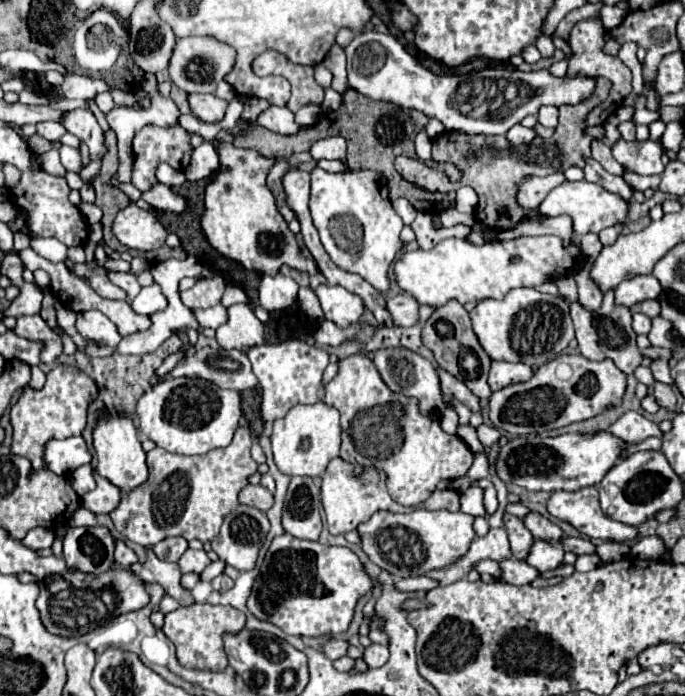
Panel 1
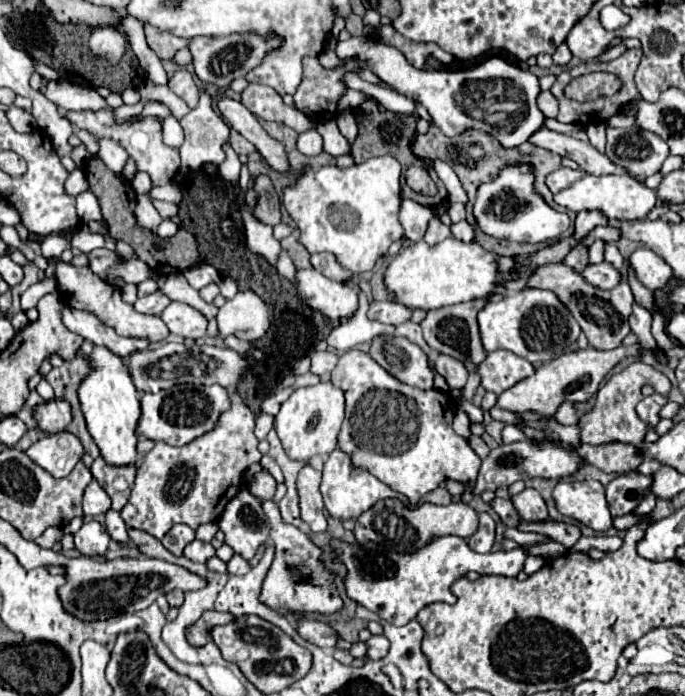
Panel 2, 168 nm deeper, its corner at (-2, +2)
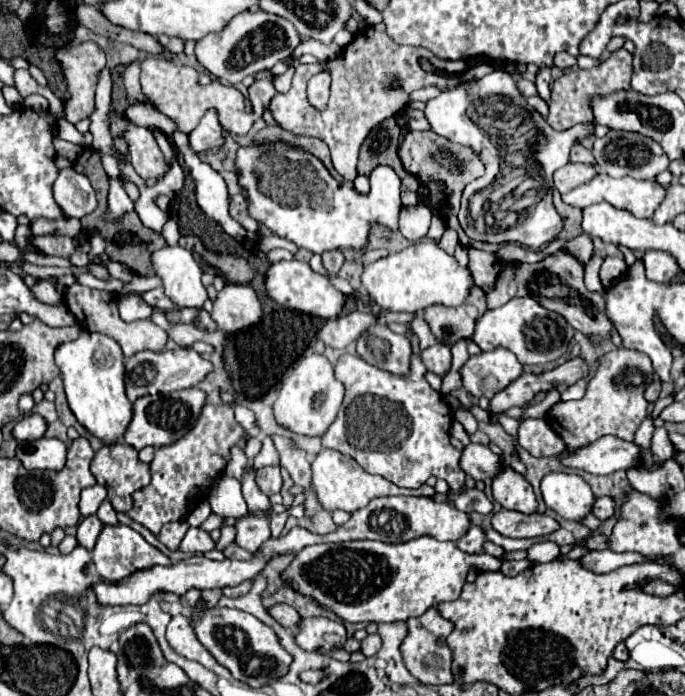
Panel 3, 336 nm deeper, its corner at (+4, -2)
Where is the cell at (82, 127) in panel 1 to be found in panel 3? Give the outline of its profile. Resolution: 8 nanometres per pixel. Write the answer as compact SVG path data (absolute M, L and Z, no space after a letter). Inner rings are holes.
M109 178L109 184L111 184L111 188L109 188L109 208L107 208L105 218L107 220L117 220L117 218L121 218L123 212L133 210L133 202L125 194L123 186L119 184L119 180Z

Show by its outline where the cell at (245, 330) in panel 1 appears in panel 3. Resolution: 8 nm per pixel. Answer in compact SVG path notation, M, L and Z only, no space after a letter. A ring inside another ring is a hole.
M227 284L213 304L211 318L225 334L257 324L263 316L261 302L249 284Z

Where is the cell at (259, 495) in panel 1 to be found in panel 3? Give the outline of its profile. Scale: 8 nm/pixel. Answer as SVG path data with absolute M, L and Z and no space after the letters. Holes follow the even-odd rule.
M267 466L267 468L257 470L257 474L255 474L255 482L257 482L259 490L261 490L263 494L267 494L267 496L277 494L277 492L281 490L281 484L283 484L277 466Z

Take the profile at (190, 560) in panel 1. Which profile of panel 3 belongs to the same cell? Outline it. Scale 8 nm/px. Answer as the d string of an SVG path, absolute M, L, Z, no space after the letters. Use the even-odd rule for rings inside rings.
M189 528L181 546L179 546L181 552L201 552L201 554L205 554L213 548L215 548L215 542L201 528Z

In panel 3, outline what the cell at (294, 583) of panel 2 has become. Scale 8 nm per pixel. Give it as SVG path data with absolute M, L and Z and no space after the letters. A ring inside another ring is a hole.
M249 470L243 480L241 480L241 486L243 486L243 498L247 502L247 508L249 512L263 512L265 516L271 514L271 502L269 498L257 488L255 484L255 472Z

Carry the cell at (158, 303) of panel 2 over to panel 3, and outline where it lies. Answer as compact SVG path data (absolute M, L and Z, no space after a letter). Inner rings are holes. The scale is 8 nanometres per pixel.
M129 296L125 300L119 300L119 314L125 322L133 322L133 320L143 320L143 318L151 318L153 308L147 306L141 296Z

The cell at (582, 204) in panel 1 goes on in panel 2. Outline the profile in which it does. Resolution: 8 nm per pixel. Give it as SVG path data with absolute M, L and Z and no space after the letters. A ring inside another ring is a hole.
M615 172L605 176L591 176L585 174L581 180L577 180L573 186L561 190L555 194L555 202L559 206L565 206L569 210L581 212L581 210L601 210L607 218L619 218L619 220L635 220L645 218L657 204L657 192L647 188L643 182L633 178L627 172Z

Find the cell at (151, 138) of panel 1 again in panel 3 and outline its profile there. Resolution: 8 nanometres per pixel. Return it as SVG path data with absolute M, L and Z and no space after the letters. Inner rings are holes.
M111 110L109 132L113 138L125 138L129 148L129 162L141 178L161 180L165 176L169 166L149 128L137 126L127 116L121 116Z

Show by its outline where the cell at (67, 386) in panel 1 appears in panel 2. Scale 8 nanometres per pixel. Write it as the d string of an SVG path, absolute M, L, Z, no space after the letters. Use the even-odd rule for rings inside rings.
M49 400L43 406L37 406L35 418L39 422L39 426L47 432L47 434L55 434L55 432L63 432L67 430L67 424L71 420L71 406L67 402L57 402L57 400Z

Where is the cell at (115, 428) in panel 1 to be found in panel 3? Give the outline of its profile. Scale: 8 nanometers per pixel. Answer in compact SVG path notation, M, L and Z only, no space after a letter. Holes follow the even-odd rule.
M83 330L77 340L65 342L57 348L55 362L65 382L69 408L79 424L83 424L87 432L99 438L105 446L117 444L123 438L133 414L133 404L125 396L125 368L119 344L105 334Z

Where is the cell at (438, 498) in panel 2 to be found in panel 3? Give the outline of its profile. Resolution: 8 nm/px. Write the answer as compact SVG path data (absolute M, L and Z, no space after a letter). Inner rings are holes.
M321 450L315 460L313 460L313 490L319 498L319 504L327 510L327 512L333 512L333 510L345 510L345 512L355 512L363 506L367 506L373 498L379 498L379 496L397 496L397 494L403 494L403 496L425 496L425 498L435 498L435 488L431 488L429 484L423 484L421 488L417 490L405 490L405 488L397 488L395 484L389 484L385 478L381 476L373 476L373 474L367 474L351 456L343 456L341 452L337 450Z

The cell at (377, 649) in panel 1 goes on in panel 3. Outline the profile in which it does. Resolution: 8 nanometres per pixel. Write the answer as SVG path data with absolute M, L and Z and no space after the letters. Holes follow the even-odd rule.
M371 634L371 636L367 636L367 638L361 642L361 652L363 652L367 658L375 656L375 654L379 652L379 648L381 648L381 638L379 638L379 634Z

